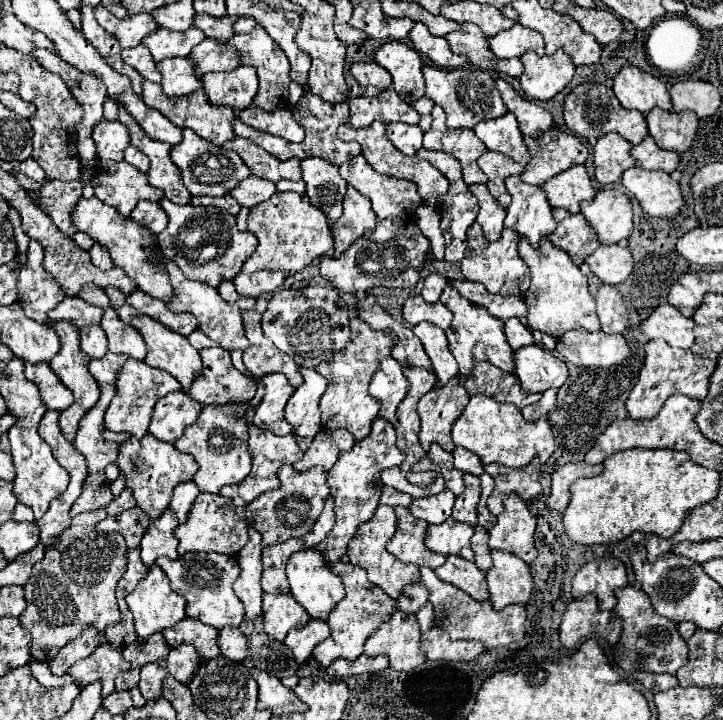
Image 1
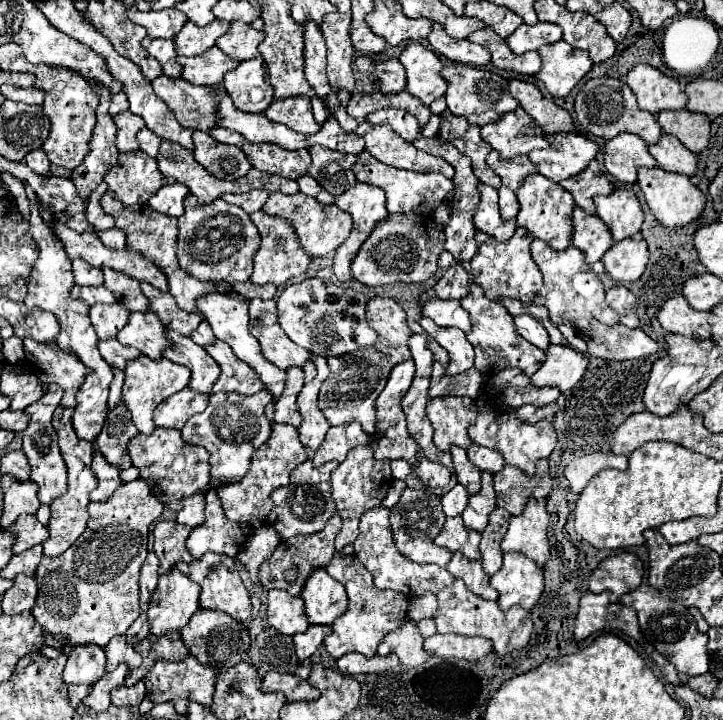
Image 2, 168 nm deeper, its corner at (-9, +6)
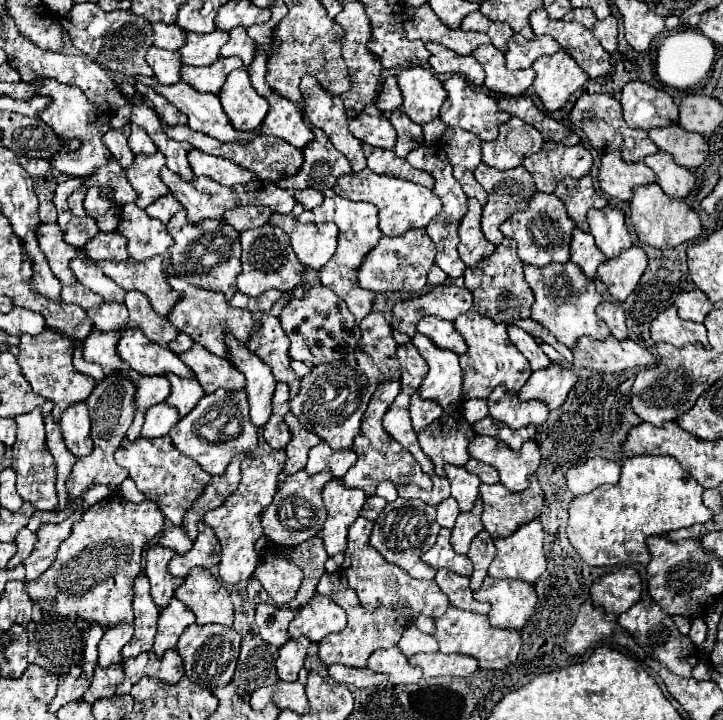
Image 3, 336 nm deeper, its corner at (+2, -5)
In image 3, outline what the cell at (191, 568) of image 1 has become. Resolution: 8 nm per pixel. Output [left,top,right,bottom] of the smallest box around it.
[176,568,234,626]

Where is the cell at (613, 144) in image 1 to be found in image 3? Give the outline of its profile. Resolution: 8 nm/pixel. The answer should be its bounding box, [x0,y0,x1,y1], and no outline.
[598,152,656,202]

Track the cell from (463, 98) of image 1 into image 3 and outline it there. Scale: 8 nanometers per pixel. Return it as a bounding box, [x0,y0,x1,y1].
[440,76,510,142]

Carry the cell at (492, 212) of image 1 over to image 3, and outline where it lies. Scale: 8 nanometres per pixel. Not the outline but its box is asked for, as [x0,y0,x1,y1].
[458,200,494,268]

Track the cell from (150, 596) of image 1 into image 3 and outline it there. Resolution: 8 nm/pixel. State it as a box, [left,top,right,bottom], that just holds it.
[154,598,196,658]

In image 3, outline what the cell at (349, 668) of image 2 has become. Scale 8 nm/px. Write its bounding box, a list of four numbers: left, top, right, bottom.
[328,664,388,688]

